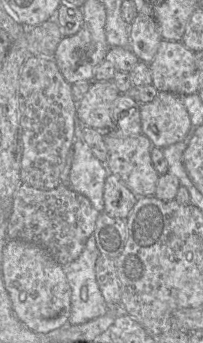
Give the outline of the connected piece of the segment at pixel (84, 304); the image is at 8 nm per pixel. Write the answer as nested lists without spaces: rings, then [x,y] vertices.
[[[92,234],[80,256],[63,266],[67,282],[71,289],[71,310],[68,323],[84,324],[103,316],[107,306],[96,281],[95,264],[101,253]]]

